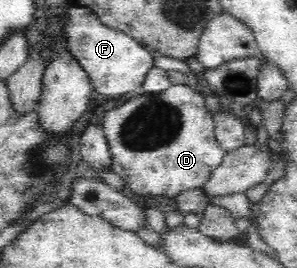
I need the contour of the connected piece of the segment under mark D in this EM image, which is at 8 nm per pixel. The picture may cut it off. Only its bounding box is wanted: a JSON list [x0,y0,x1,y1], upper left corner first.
[100,83,226,199]

